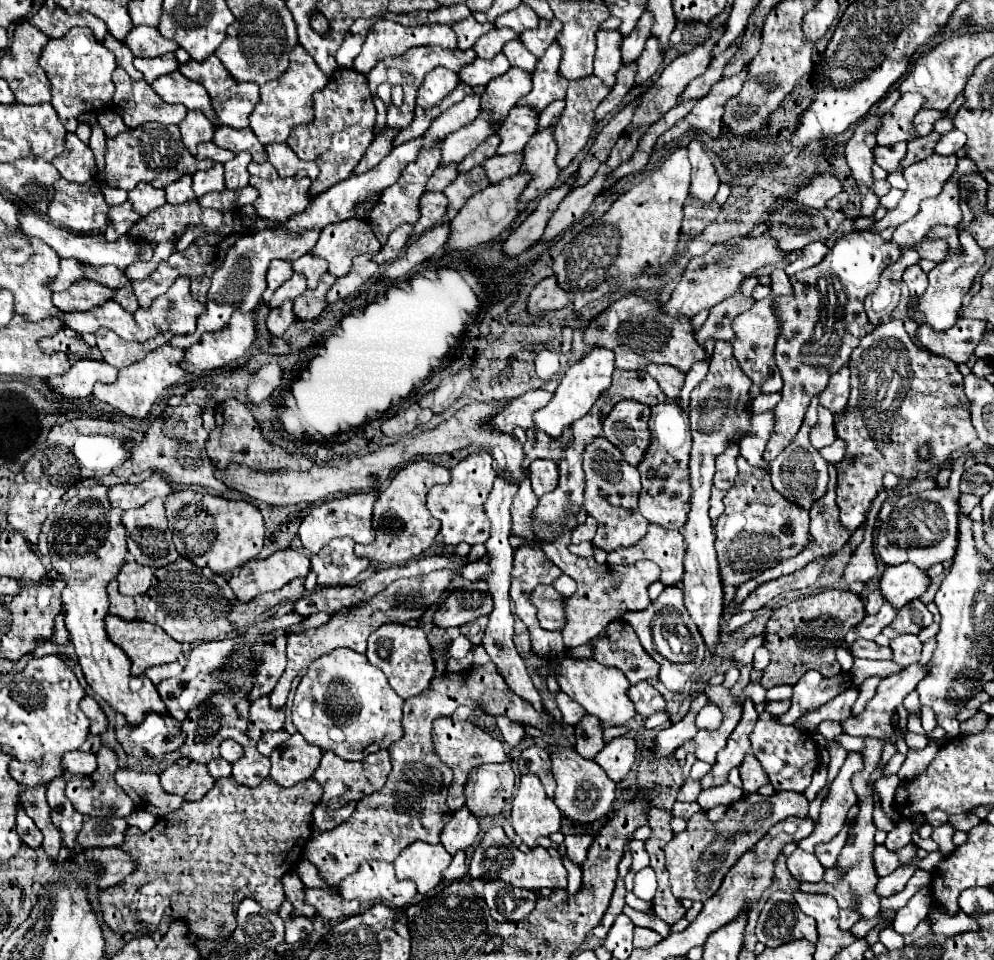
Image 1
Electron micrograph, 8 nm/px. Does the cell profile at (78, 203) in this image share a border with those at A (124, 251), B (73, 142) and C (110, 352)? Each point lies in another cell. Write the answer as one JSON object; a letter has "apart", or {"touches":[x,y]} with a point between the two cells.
{"A":{"touches":[69,229]},"B":{"touches":[77,182]},"C":"apart"}

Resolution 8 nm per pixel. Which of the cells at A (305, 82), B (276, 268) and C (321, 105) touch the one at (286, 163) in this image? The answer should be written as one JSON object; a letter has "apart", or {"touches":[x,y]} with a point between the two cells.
{"A":{"touches":[275,142]},"B":"apart","C":{"touches":[304,160]}}

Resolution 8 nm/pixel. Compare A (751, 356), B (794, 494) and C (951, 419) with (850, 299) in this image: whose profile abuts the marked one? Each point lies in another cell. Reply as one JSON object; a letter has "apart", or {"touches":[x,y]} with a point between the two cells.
{"A":{"touches":[778,331]},"B":{"touches":[798,429]},"C":{"touches":[855,348]}}

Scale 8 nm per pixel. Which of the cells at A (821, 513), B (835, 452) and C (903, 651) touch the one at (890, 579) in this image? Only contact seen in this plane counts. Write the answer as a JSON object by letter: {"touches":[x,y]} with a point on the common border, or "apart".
{"A":"apart","B":"apart","C":"apart"}

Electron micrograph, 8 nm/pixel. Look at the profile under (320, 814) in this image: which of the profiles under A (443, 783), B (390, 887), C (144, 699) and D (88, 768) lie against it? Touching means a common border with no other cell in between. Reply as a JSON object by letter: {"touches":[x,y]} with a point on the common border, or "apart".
{"A":{"touches":[342,822]},"B":"apart","C":"apart","D":"apart"}

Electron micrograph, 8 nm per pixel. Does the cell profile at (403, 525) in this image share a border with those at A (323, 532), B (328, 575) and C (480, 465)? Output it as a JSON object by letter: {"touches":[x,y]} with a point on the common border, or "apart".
{"A":{"touches":[372,524]},"B":{"touches":[360,555]},"C":{"touches":[427,505]}}

